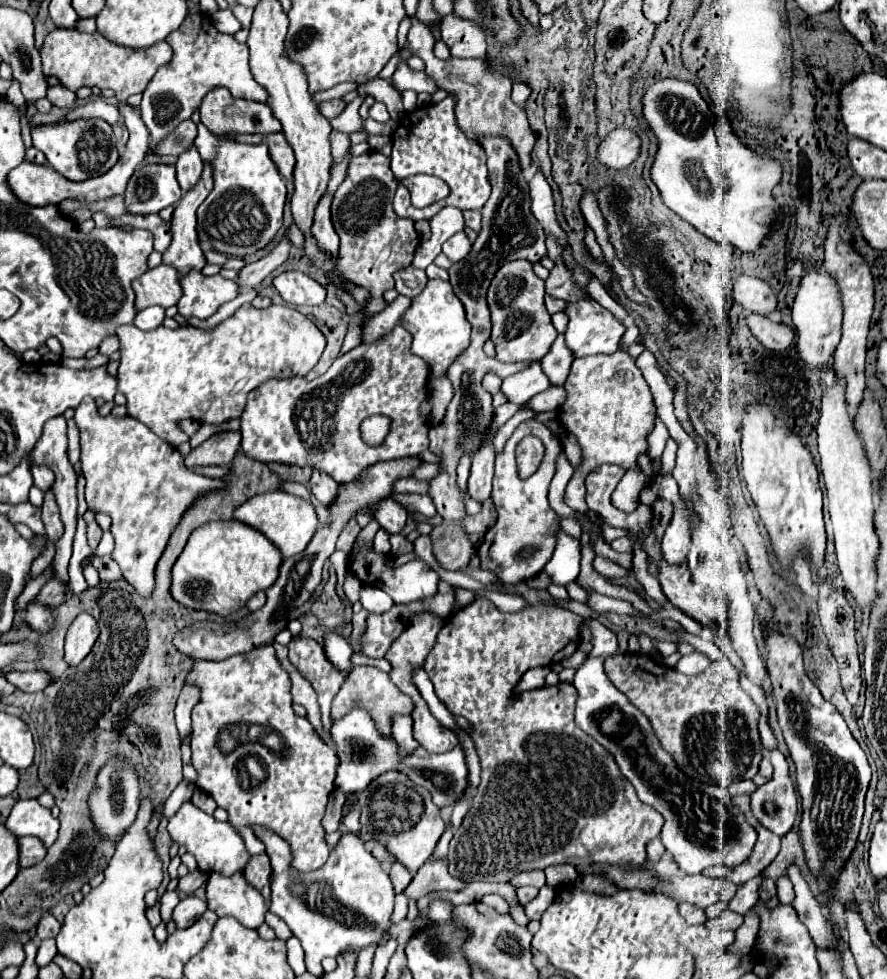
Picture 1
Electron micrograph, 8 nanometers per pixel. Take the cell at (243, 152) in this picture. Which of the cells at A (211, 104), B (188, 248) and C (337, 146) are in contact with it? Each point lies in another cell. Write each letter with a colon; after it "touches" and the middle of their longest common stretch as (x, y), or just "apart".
A: touches (212, 132)
B: touches (203, 201)
C: apart

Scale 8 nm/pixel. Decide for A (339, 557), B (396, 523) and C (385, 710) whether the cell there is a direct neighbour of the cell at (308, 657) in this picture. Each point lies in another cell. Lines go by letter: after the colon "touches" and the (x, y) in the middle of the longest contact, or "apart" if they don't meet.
A: apart
B: apart
C: touches (335, 696)

